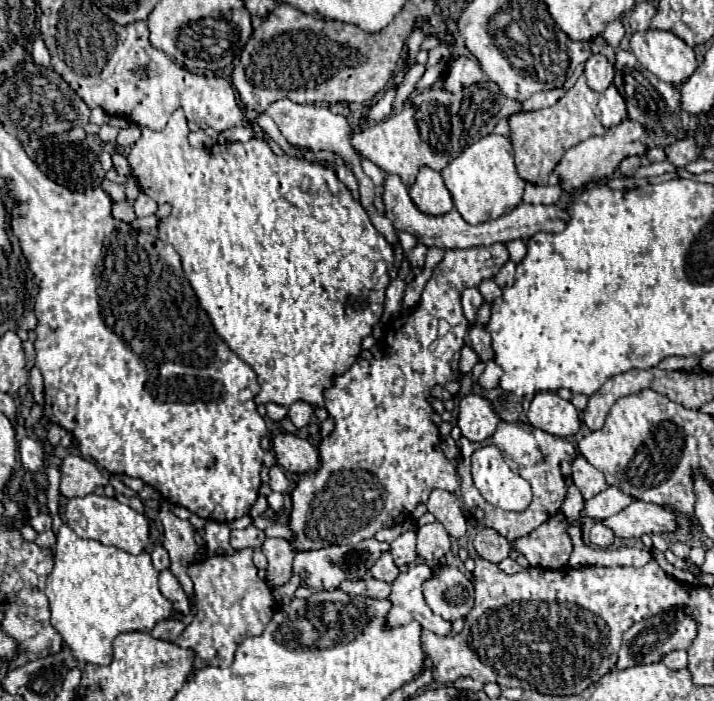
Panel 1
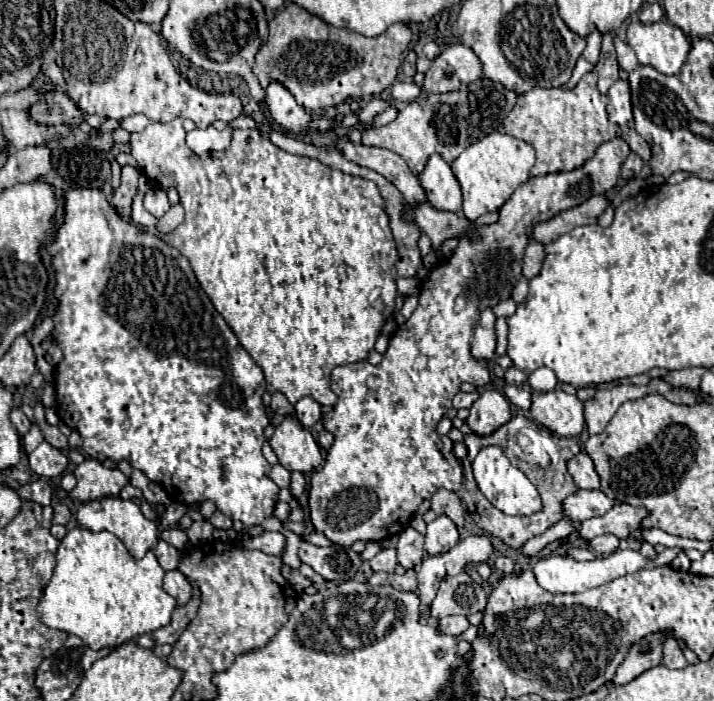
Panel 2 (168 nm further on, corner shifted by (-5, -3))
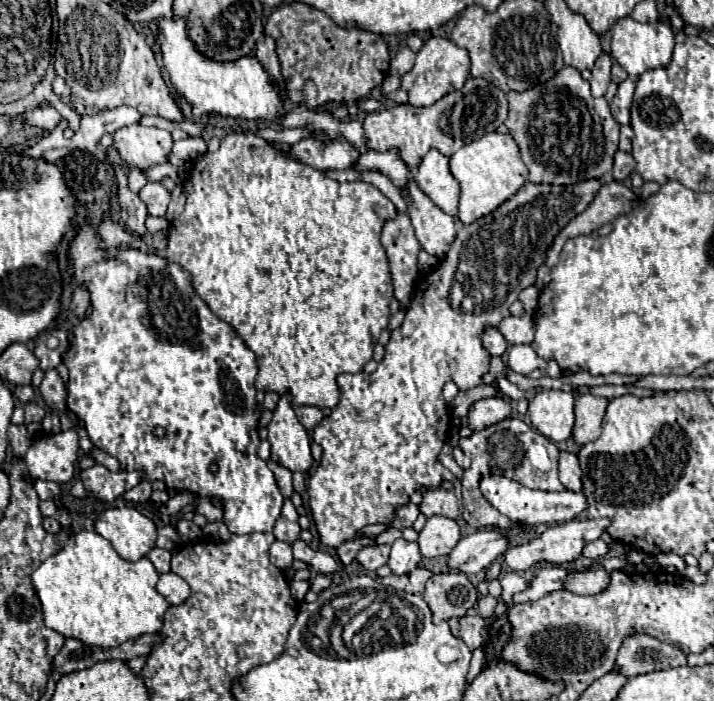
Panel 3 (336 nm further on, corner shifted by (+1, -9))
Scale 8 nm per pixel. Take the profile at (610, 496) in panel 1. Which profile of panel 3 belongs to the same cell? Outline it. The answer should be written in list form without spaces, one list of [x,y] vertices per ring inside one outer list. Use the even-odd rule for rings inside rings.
[[[489,476],[485,480],[481,480],[481,492],[485,494],[485,498],[501,512],[505,514],[509,520],[513,522],[521,522],[521,524],[561,524],[561,522],[569,522],[573,520],[579,512],[583,512],[587,508],[587,500],[583,494],[577,492],[541,492],[541,490],[531,490],[521,486],[515,480],[507,480],[503,476]]]

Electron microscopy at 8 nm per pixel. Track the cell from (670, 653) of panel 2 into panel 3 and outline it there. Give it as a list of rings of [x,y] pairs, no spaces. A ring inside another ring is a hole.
[[[629,634],[617,654],[615,670],[625,678],[647,674],[663,668],[685,666],[687,656],[673,644],[661,642],[649,634]]]

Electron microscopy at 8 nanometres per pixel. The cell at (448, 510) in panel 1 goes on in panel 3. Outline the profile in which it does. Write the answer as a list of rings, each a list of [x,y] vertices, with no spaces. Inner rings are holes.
[[[443,488],[427,490],[427,492],[423,494],[423,502],[419,504],[419,510],[421,510],[427,518],[439,514],[439,516],[447,516],[447,518],[457,520],[459,514],[461,514],[455,494],[453,494],[451,490],[443,490]]]

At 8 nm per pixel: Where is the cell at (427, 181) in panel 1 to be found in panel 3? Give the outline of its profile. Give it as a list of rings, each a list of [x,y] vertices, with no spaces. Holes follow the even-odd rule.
[[[435,148],[429,150],[423,162],[417,168],[413,178],[417,186],[447,214],[457,216],[457,202],[459,202],[459,184],[449,170],[449,158],[437,152]]]

